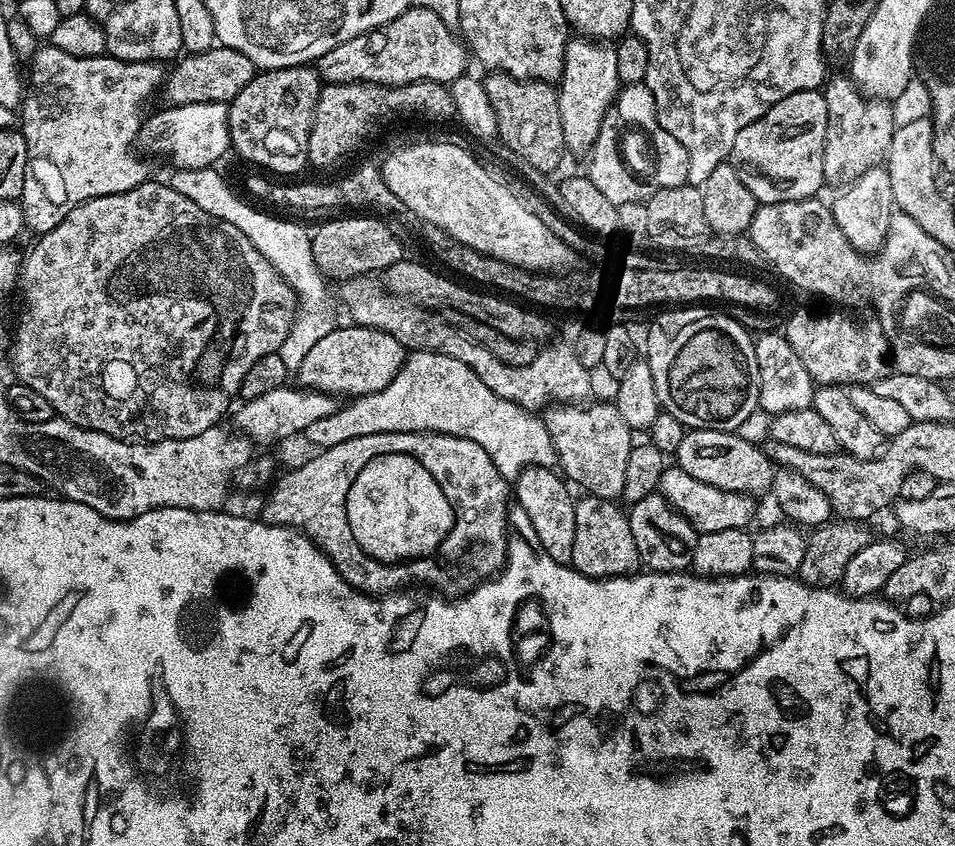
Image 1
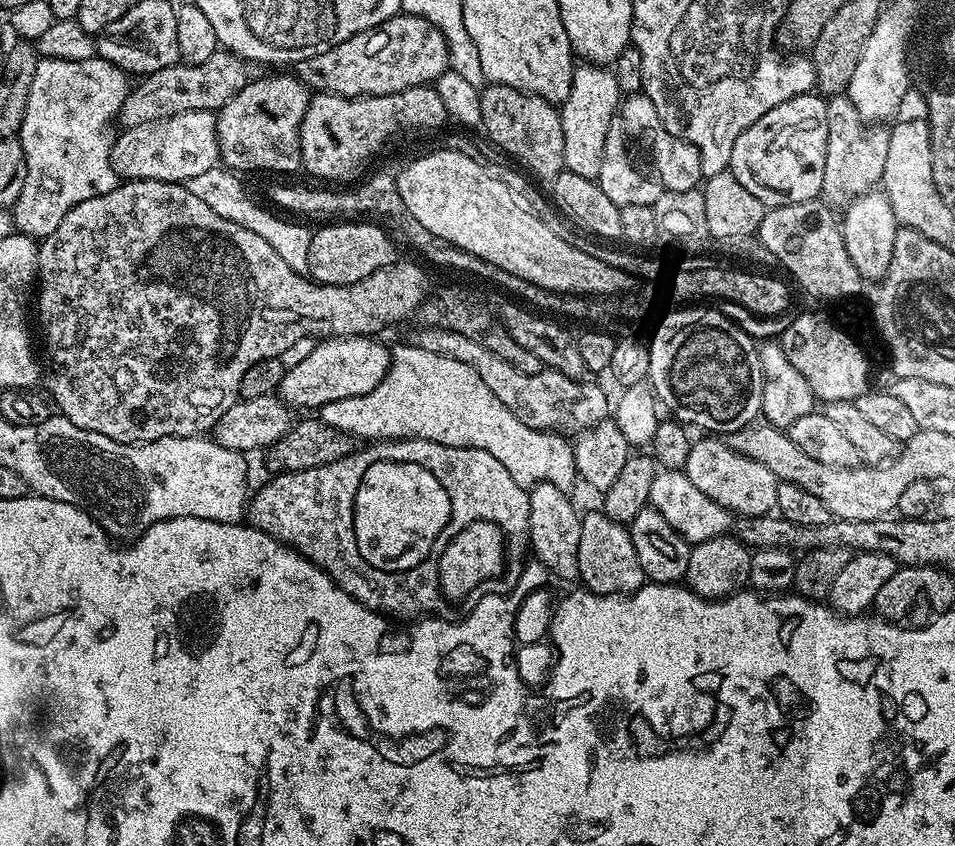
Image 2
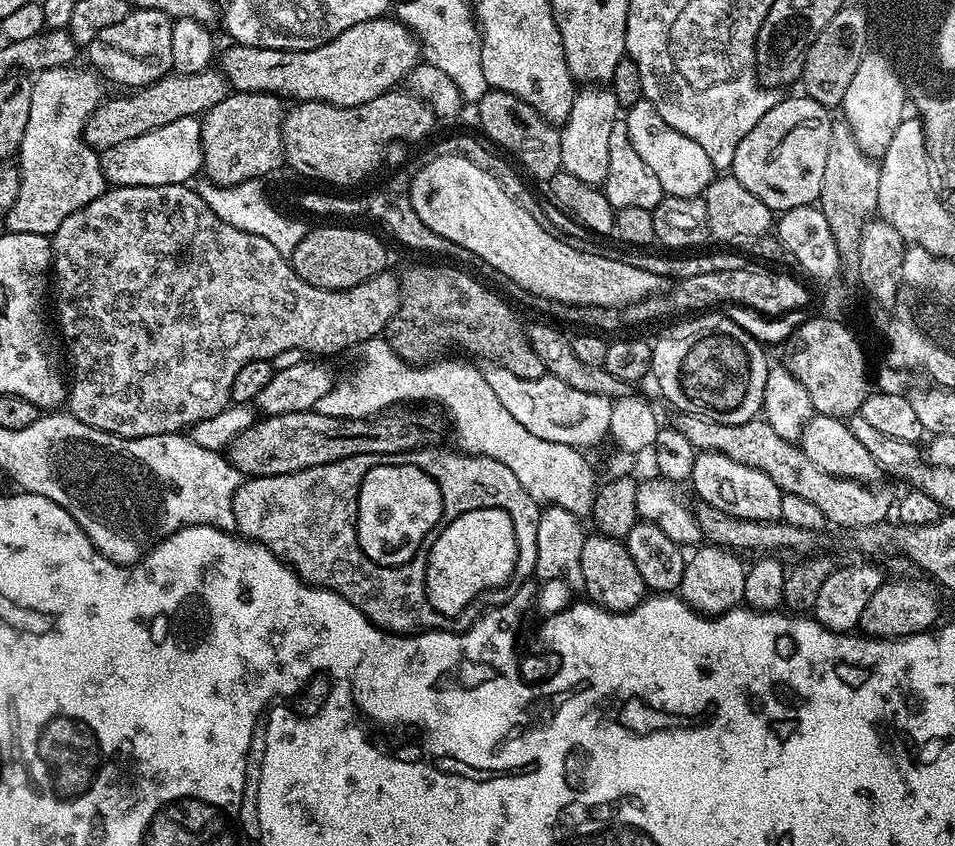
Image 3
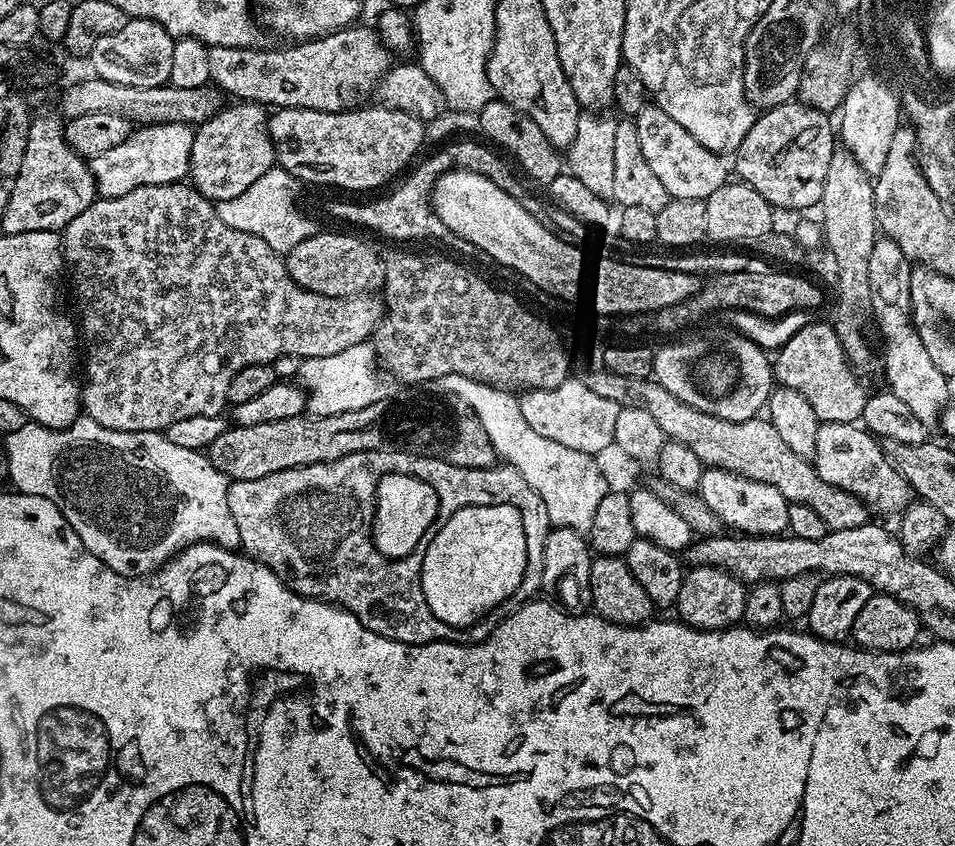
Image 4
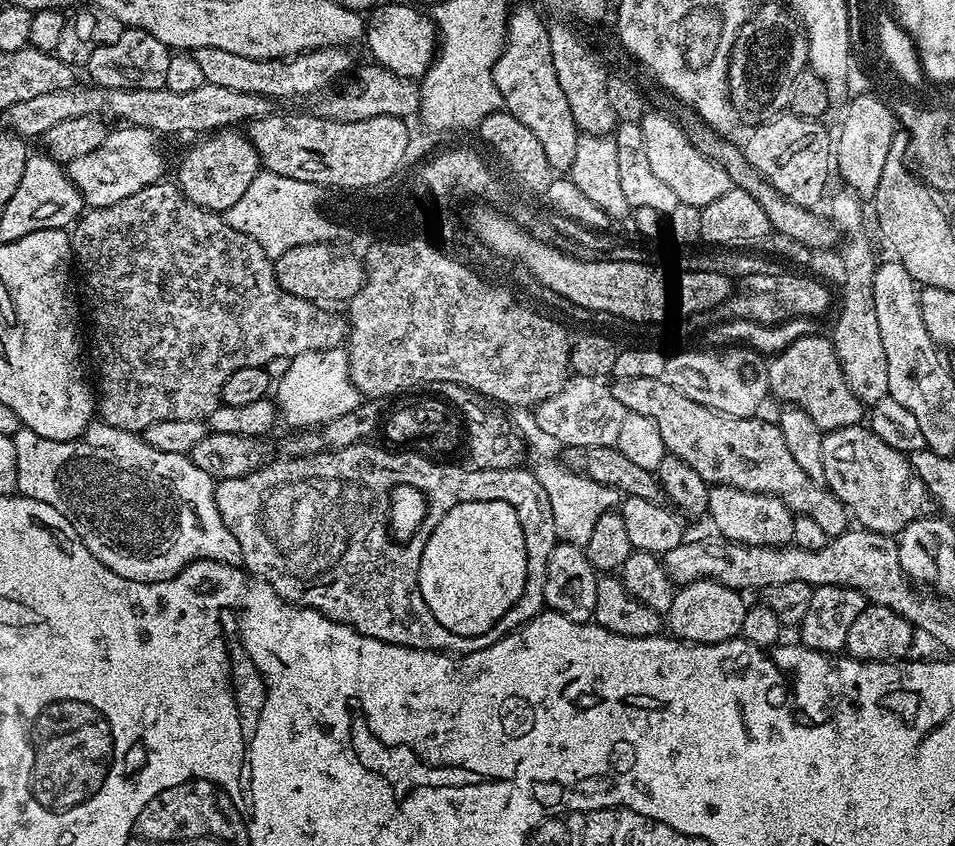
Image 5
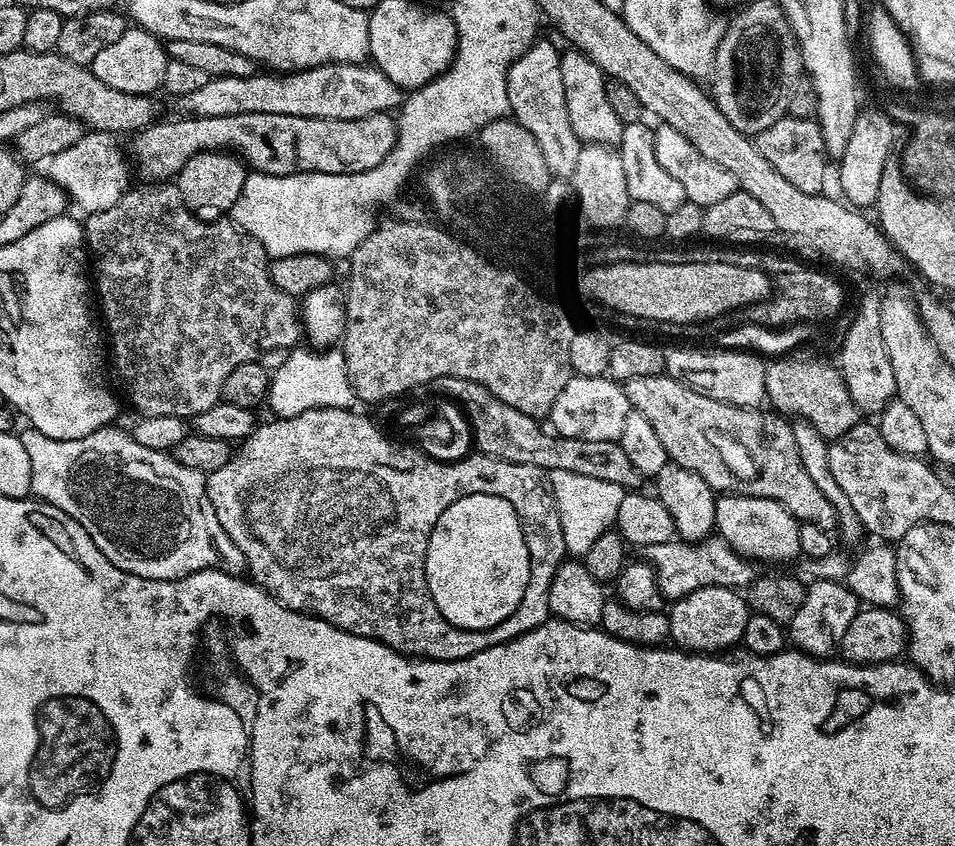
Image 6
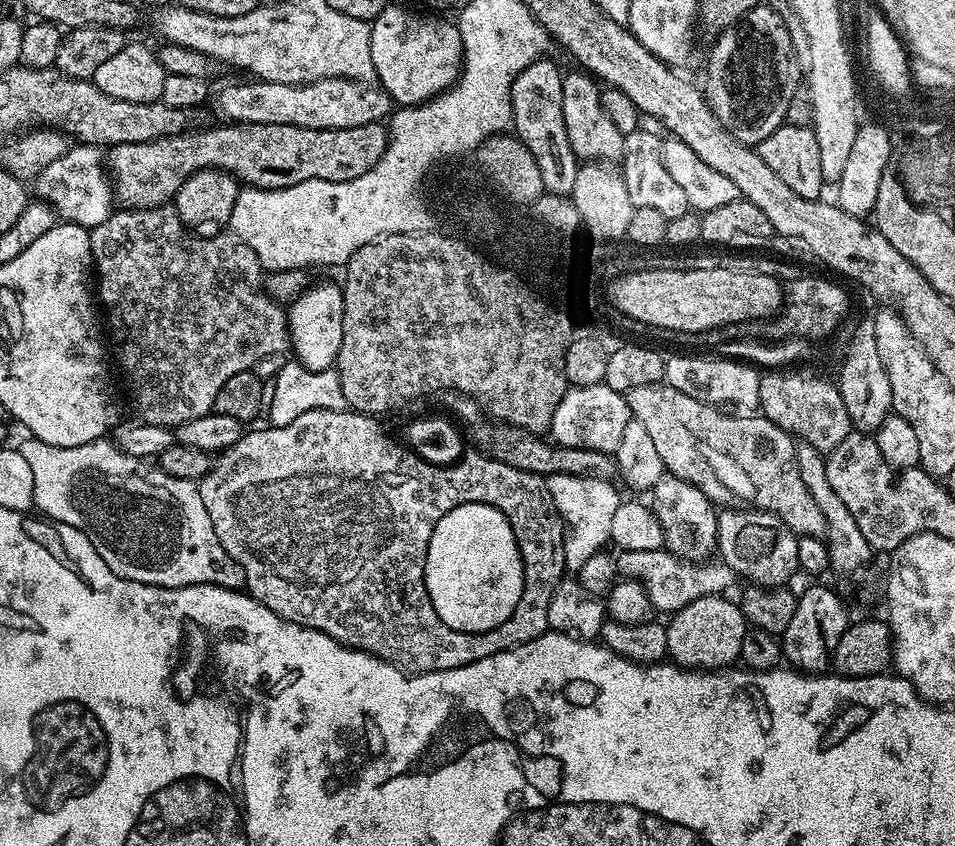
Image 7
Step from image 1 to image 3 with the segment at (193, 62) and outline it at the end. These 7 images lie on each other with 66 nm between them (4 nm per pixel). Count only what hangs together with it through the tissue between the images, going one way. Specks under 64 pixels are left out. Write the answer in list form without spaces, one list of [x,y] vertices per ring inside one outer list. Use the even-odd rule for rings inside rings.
[[[210,67],[198,74],[169,74],[158,82],[147,84],[145,88],[137,88],[124,95],[128,96],[122,96],[118,100],[105,99],[86,122],[84,140],[99,153],[114,146],[121,146],[122,142],[138,138],[139,135],[146,134],[156,127],[176,122],[178,118],[199,117],[209,112],[211,108],[218,106],[218,102],[222,102],[222,98],[230,95],[230,85],[223,72]]]

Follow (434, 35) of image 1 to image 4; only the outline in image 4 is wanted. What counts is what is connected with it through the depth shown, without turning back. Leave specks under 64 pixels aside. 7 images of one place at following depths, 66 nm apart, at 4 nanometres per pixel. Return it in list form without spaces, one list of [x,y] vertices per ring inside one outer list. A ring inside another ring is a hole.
[[[349,26],[314,40],[293,43],[292,48],[208,48],[210,81],[233,101],[262,104],[269,109],[309,108],[323,112],[347,112],[367,96],[371,97],[380,79],[393,67],[394,56],[371,27]]]

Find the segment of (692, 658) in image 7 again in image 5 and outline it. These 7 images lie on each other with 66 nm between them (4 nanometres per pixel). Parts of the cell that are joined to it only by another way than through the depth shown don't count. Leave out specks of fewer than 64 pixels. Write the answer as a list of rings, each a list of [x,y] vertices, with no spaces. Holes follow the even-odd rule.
[[[699,580],[676,588],[674,602],[670,602],[670,610],[666,613],[666,628],[675,639],[684,640],[687,644],[717,644],[734,640],[740,636],[742,622],[746,622],[749,605],[744,604],[745,597],[737,589],[722,586],[717,580]]]

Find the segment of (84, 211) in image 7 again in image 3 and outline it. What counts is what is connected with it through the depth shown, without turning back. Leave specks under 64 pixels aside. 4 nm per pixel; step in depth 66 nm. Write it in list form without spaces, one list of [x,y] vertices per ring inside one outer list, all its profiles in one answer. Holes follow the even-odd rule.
[[[195,116],[178,118],[176,122],[166,123],[165,126],[156,127],[146,134],[122,142],[121,146],[111,147],[101,153],[101,164],[105,181],[113,187],[129,188],[130,186],[158,186],[185,184],[201,173],[204,163],[204,147],[201,146],[201,121]]]

